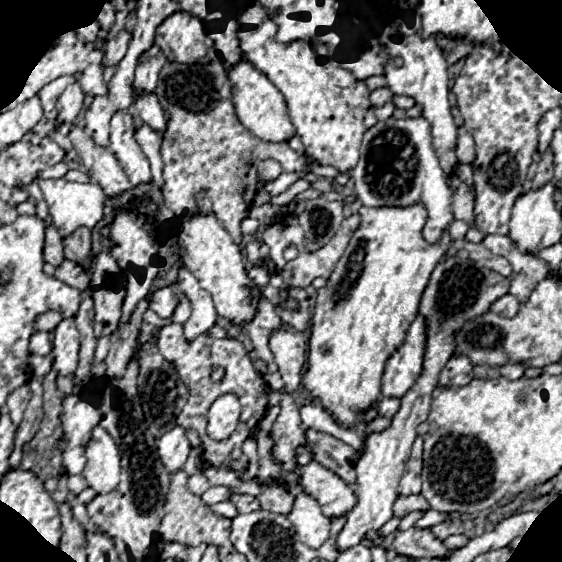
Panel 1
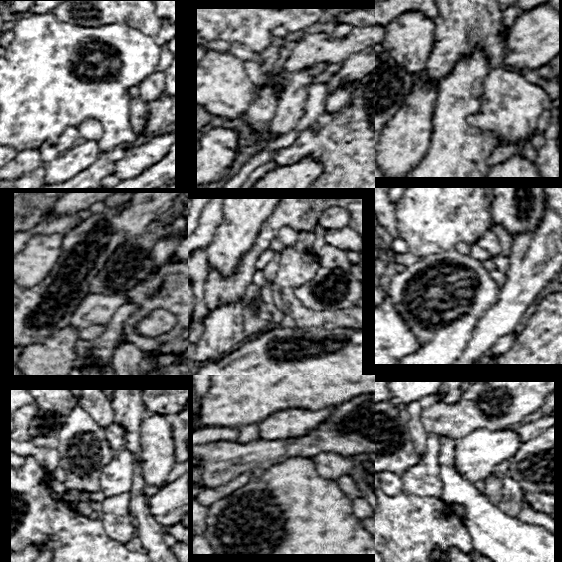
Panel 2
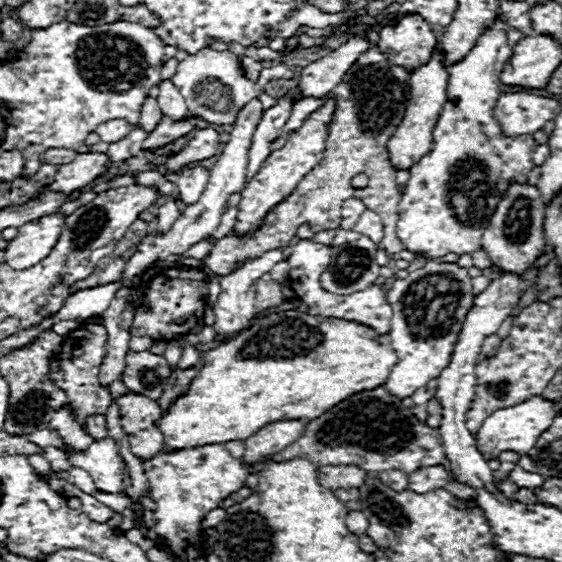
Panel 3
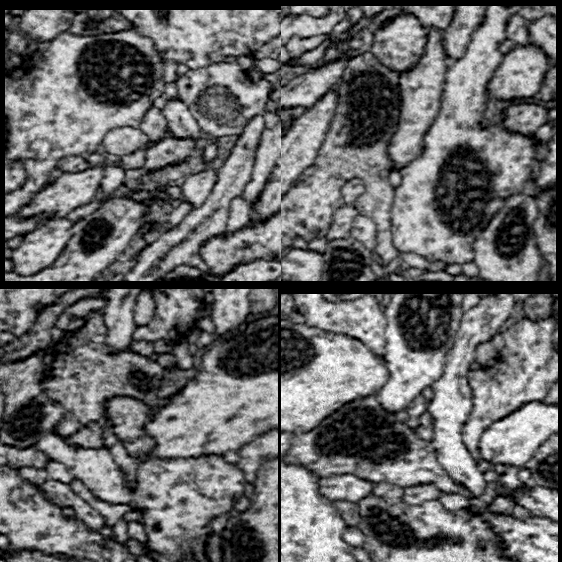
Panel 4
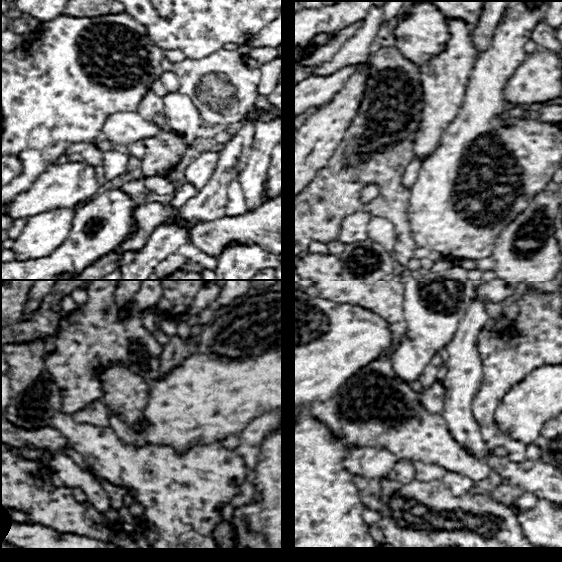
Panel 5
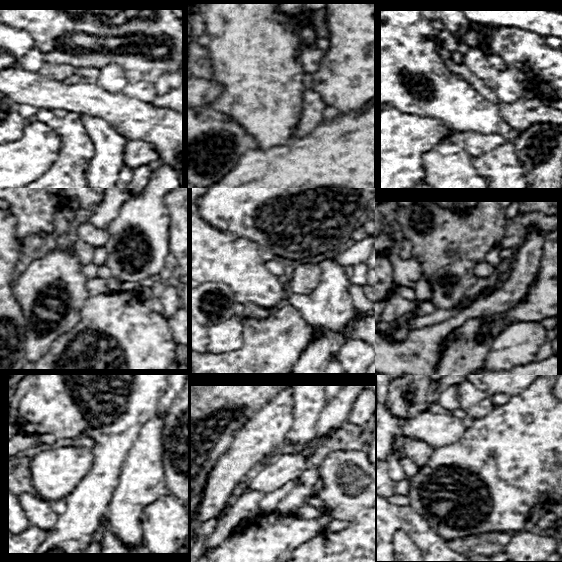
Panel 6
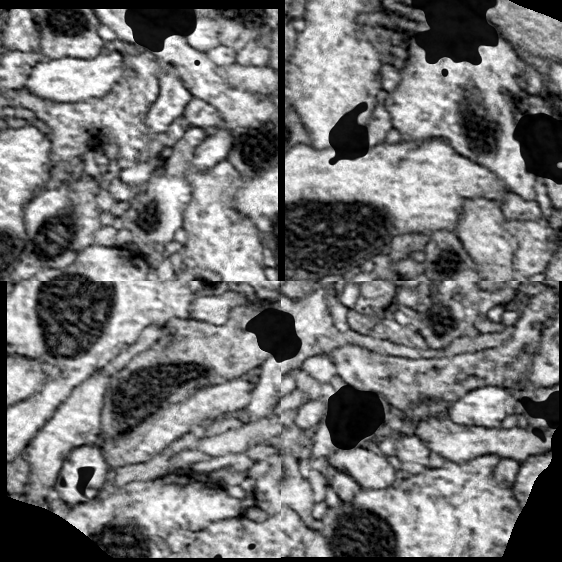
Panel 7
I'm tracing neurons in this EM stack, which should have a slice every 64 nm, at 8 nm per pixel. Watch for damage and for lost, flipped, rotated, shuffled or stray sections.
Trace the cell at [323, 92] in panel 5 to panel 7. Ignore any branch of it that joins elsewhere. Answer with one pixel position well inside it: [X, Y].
[236, 439]

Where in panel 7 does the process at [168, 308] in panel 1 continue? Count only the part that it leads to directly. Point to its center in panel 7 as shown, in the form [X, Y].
[308, 414]

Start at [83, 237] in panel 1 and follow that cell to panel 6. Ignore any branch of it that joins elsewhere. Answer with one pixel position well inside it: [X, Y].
[406, 398]

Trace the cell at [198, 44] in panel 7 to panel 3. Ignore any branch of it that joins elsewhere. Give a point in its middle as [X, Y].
[463, 492]

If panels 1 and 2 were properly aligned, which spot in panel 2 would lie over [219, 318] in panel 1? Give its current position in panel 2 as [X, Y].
[199, 265]

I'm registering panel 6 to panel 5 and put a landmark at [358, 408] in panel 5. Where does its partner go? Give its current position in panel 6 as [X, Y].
[217, 139]

